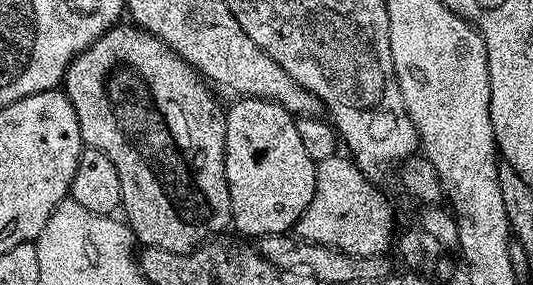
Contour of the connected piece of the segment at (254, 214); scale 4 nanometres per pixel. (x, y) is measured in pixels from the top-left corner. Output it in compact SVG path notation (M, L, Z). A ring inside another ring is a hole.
M242 97L234 102L238 103L232 104L226 111L226 180L228 181L230 217L233 230L243 231L243 233L238 233L241 233L243 236L254 235L253 237L281 235L289 232L294 224L298 222L298 218L304 213L304 209L308 209L308 201L312 201L312 193L316 193L316 164L312 161L312 157L308 157L308 153L304 153L304 145L300 141L300 133L296 133L295 116L290 115L288 109L284 109L267 99Z

